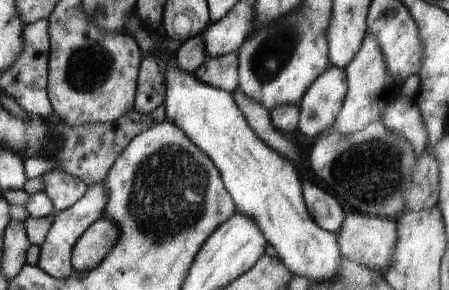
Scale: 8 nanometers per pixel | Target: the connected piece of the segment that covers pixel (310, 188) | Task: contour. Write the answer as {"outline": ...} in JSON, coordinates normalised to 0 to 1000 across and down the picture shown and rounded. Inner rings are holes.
{"outline":[[[682,624],[677,686],[708,779],[737,803],[748,803],[753,790],[759,790],[773,724],[768,714],[759,714],[744,679],[702,638],[699,628]]]}

